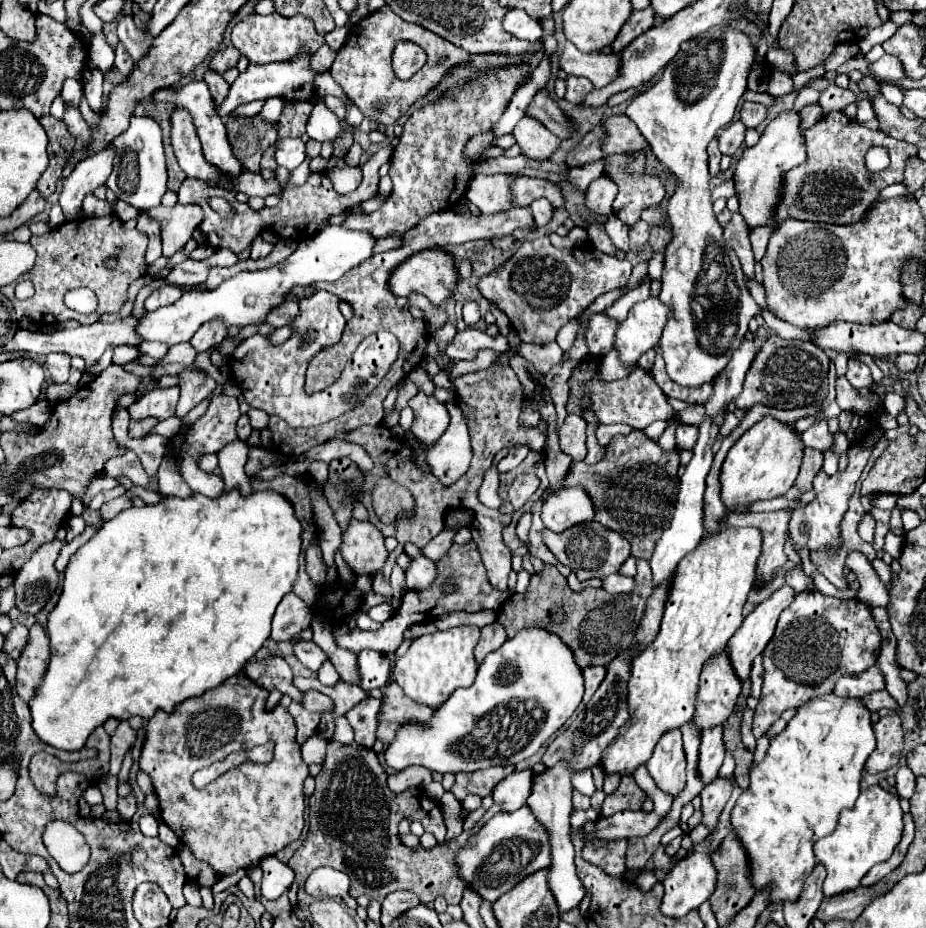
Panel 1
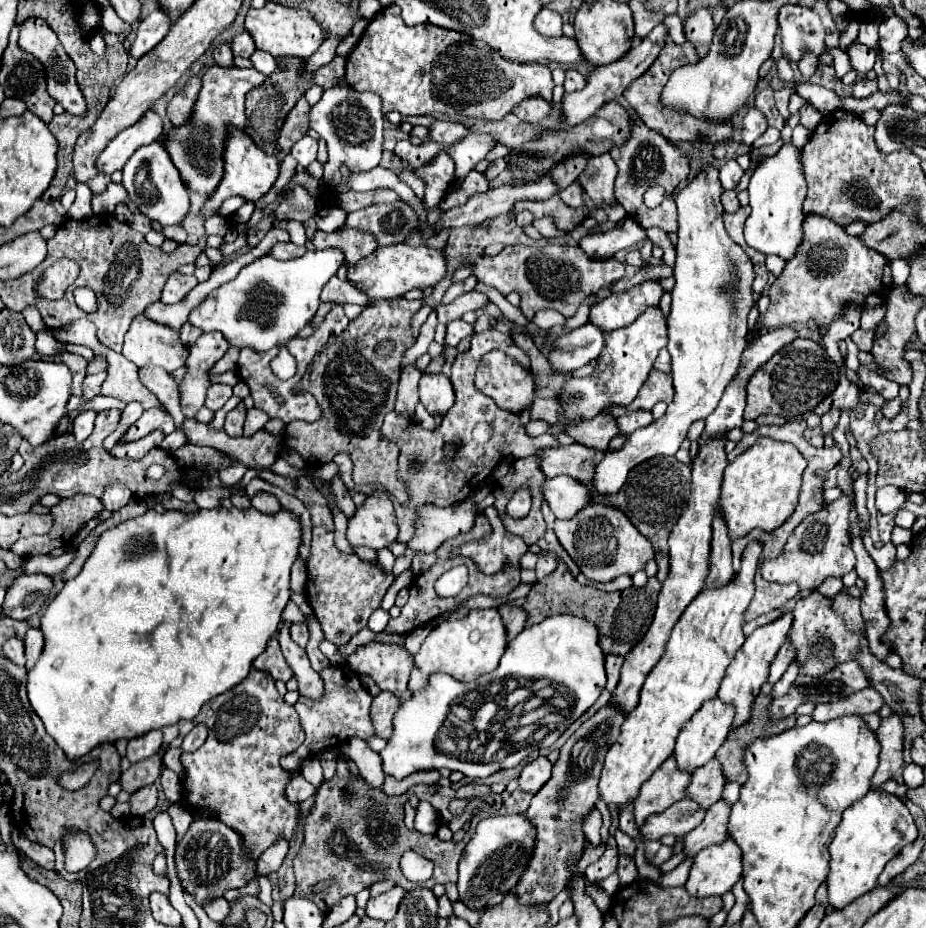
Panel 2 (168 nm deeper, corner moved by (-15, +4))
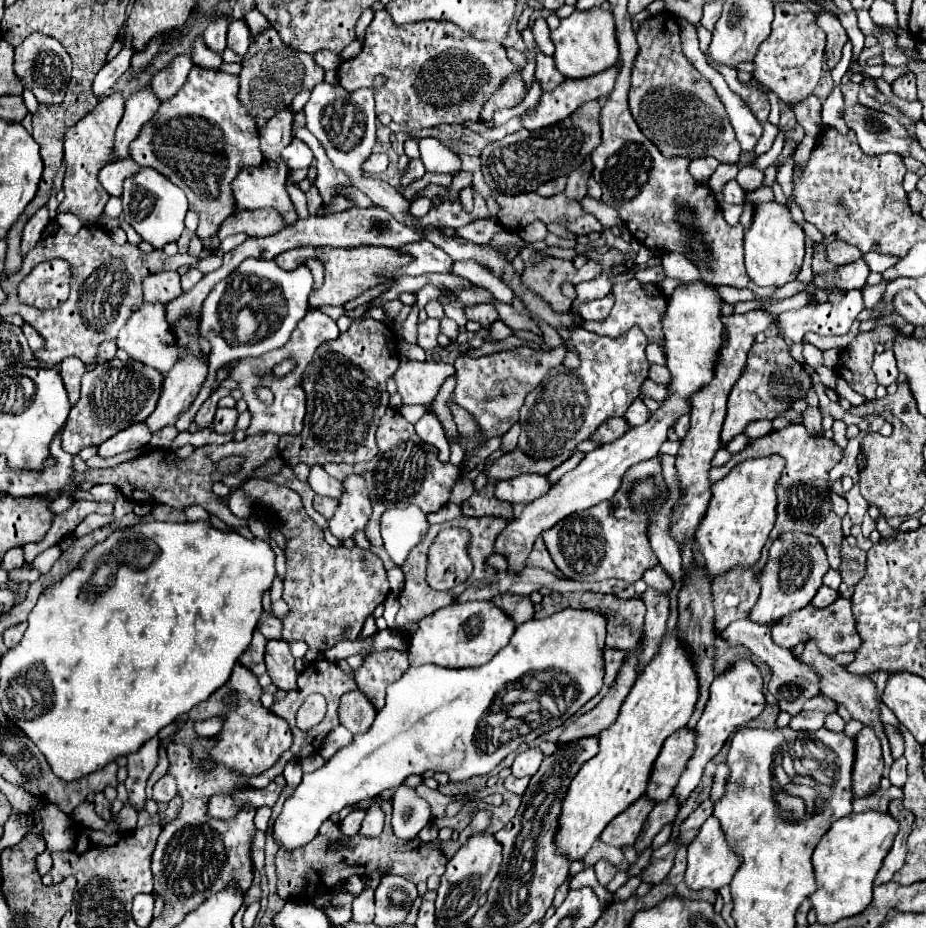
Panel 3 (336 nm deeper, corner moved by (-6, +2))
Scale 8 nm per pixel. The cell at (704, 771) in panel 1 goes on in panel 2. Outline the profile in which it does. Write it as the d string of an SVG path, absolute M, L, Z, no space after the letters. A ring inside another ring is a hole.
M713 757L707 765L701 765L699 769L695 769L687 791L691 793L693 801L703 805L703 809L709 809L721 797L725 783L727 779L723 775L723 767L719 759Z

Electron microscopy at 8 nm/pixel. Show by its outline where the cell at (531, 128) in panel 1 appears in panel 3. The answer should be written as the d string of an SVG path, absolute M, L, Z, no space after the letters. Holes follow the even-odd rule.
M508 75L502 81L502 87L498 87L498 91L492 95L492 99L488 99L482 107L482 119L492 119L492 113L496 109L508 109L508 107L516 107L522 99L524 99L526 91L524 91L524 81L520 75Z

